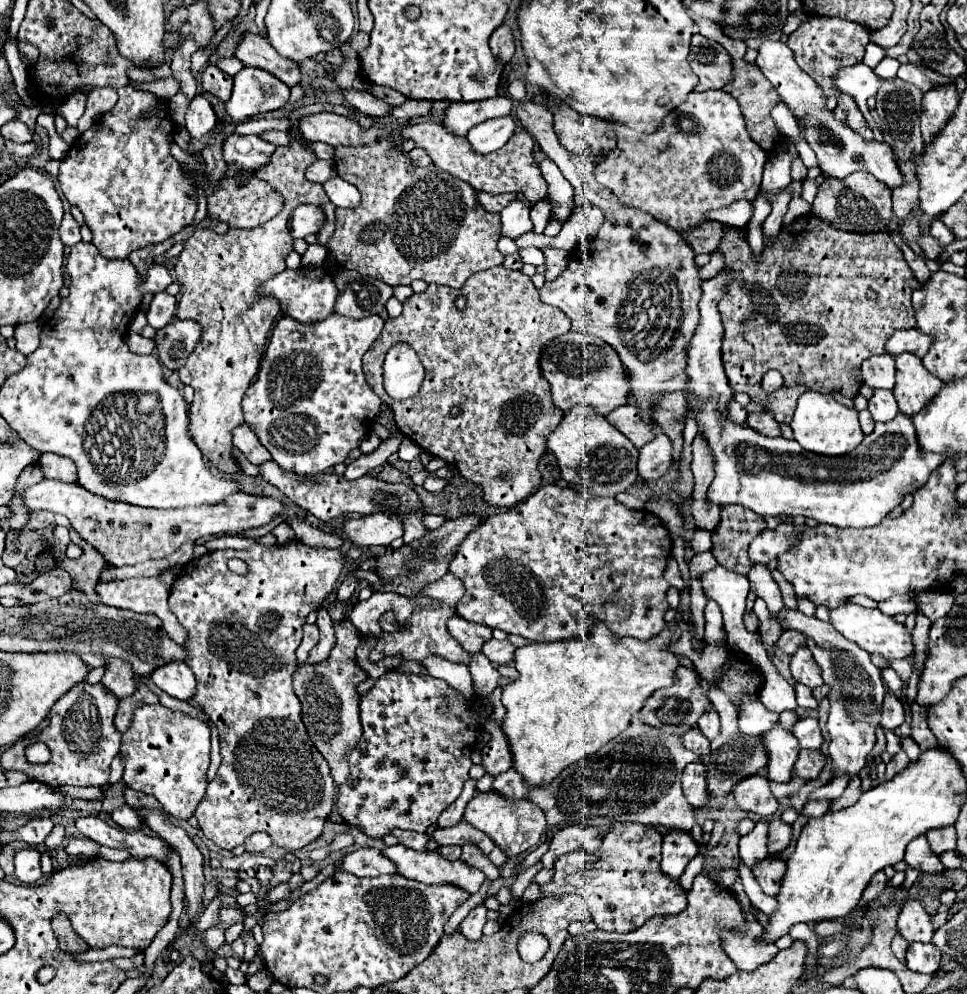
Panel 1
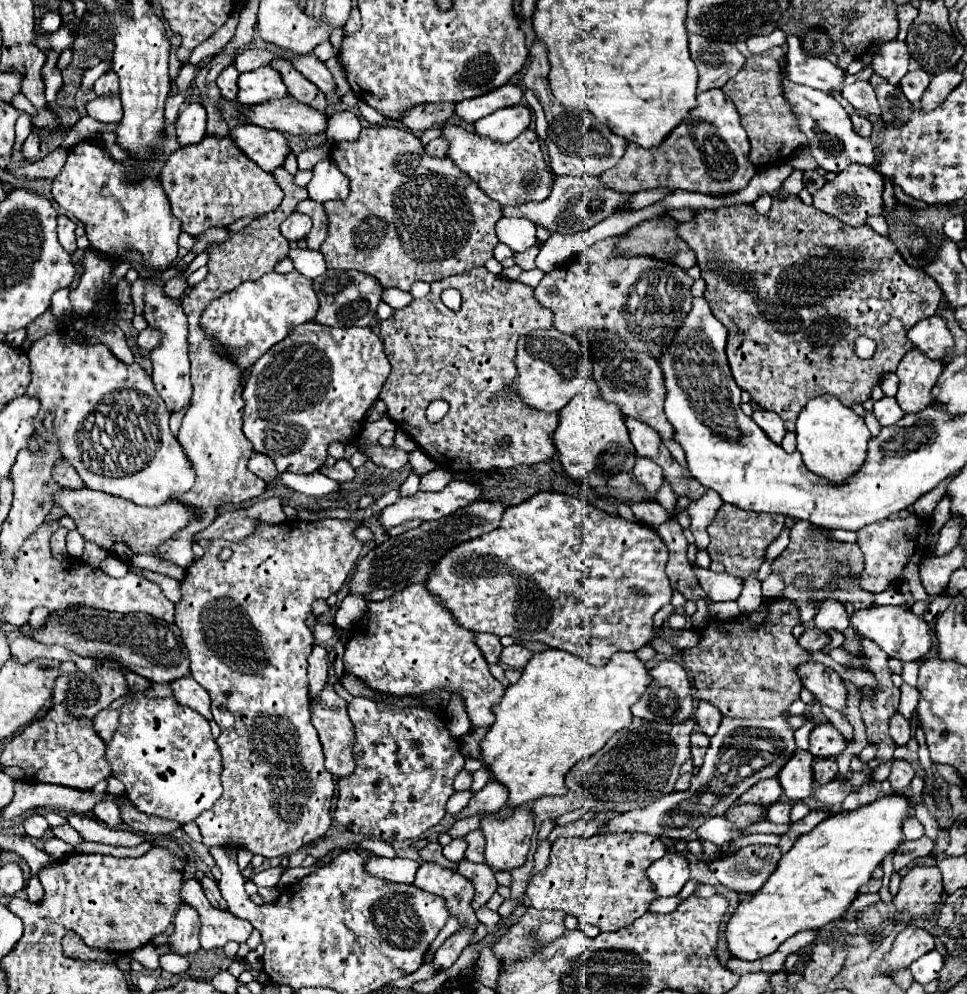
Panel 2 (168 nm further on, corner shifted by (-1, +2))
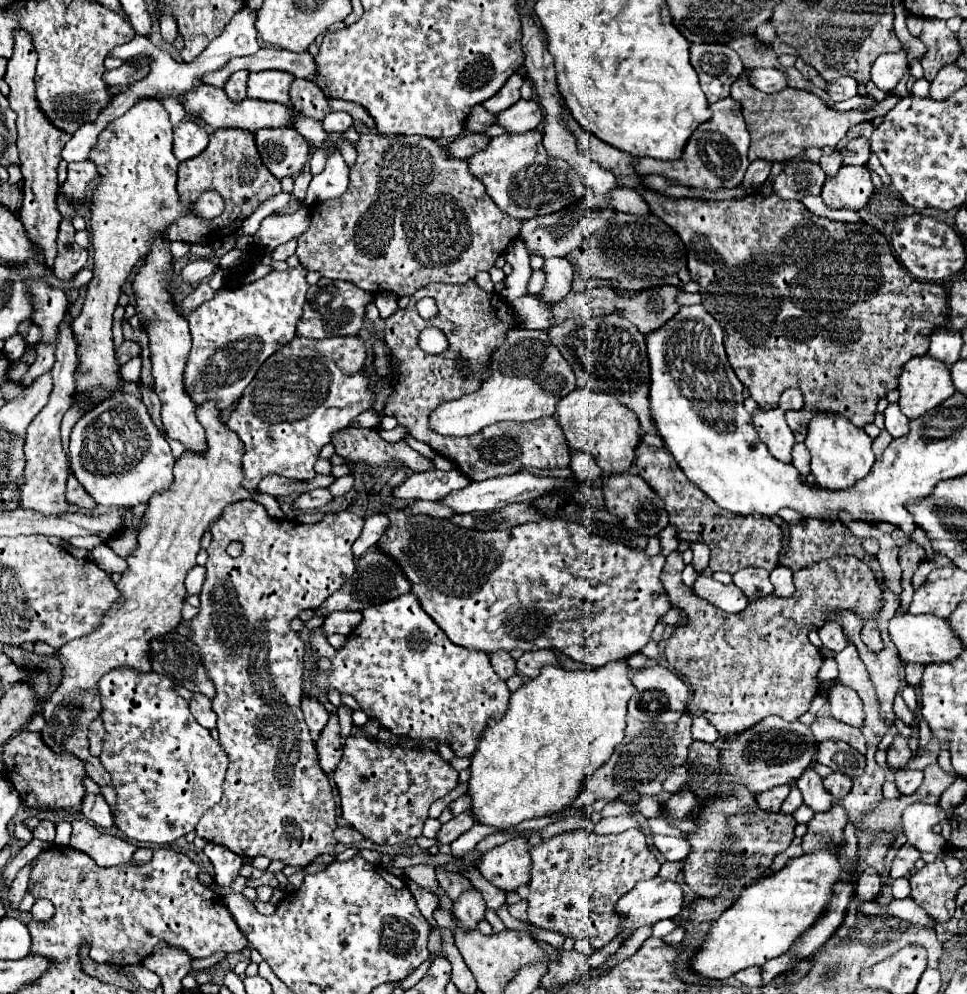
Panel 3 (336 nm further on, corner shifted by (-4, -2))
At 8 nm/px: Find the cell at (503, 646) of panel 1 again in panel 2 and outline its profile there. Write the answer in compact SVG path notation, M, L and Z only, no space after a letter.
M514 643L514 645L510 645L510 647L504 647L500 659L502 659L504 665L510 665L510 669L518 669L518 671L522 671L522 669L526 667L526 663L530 661L532 655L534 655L534 653L528 651L524 645Z

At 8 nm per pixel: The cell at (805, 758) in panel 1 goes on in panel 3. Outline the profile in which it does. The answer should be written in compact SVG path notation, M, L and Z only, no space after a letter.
M831 773L829 777L823 779L823 785L835 799L841 799L851 789L851 777L843 773Z

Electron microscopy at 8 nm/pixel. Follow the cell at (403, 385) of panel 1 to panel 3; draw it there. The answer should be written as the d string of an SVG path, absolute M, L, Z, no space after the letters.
M295 337L291 343L281 347L281 351L275 351L261 365L255 379L243 391L237 409L229 415L227 421L229 429L233 429L245 443L243 485L249 491L255 491L261 477L269 473L279 473L289 479L311 479L315 475L313 467L319 457L319 451L323 449L323 445L331 443L331 435L349 427L359 413L371 409L371 405L375 403L375 391L371 389L369 377L365 375L367 373L365 341L361 337L333 337L333 343L335 343L335 359L329 359L319 349L317 339Z

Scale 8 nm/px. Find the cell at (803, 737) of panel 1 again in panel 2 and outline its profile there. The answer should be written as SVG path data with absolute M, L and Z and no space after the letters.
M816 725L810 733L810 753L818 759L834 759L842 755L846 749L846 739L840 735L840 731L830 725Z

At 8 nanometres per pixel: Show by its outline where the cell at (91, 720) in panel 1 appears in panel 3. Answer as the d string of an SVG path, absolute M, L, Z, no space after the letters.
M21 731L13 739L9 739L3 747L3 763L5 775L13 783L13 787L21 793L23 805L31 809L63 809L81 803L87 795L83 779L85 763L75 757L71 751L55 753L41 741L41 733Z

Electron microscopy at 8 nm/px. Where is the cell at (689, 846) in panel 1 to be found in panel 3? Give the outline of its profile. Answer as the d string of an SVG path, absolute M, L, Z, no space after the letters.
M655 875L649 881L641 881L623 895L617 903L617 911L629 915L629 921L621 925L619 933L635 931L643 925L655 925L661 919L679 915L683 907L683 889L675 881L667 881Z

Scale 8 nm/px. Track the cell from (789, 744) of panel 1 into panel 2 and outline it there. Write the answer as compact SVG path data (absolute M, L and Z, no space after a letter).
M798 749L792 755L792 759L786 763L786 767L782 767L782 771L778 773L780 785L786 797L790 797L792 801L802 801L812 795L812 785L814 785L812 763L814 755Z

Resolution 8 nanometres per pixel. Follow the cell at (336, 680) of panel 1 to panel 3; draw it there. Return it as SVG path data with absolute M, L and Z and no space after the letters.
M331 713L329 723L321 731L317 739L317 751L319 751L319 763L325 773L333 773L343 757L343 747L341 747L341 727L339 727L339 717L337 713Z

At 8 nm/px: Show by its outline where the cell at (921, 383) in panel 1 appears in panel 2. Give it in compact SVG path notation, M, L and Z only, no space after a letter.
M912 349L902 357L896 369L896 375L900 379L896 401L904 413L918 413L934 403L932 387L936 385L942 369L942 363L928 359L918 349Z

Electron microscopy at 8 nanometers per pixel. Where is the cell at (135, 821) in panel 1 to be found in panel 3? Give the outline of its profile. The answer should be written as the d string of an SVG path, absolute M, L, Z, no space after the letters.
M87 795L87 797L83 799L83 809L81 809L81 813L83 813L89 821L93 821L95 825L99 825L99 827L103 827L103 829L113 827L113 813L111 813L107 801L103 799L103 795Z

